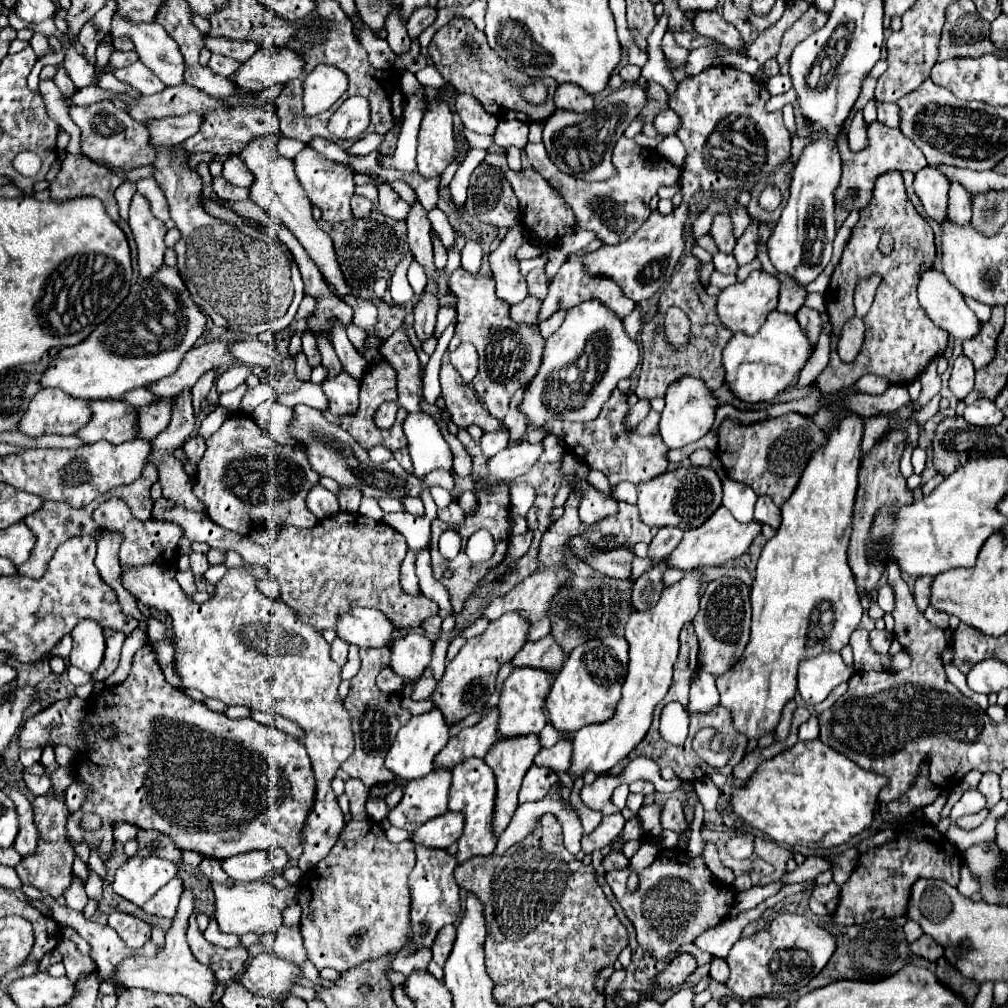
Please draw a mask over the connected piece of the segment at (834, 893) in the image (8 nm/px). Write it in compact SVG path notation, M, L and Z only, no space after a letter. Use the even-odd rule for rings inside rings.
M835 882L825 884L825 886L815 886L815 888L811 890L811 896L813 896L815 900L819 900L819 902L829 902L829 900L833 900L833 898L839 896L839 886L837 886Z

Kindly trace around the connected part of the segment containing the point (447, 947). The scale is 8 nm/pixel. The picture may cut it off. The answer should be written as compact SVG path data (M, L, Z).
M445 926L445 928L441 928L441 932L435 938L435 944L433 944L433 960L439 966L443 966L445 960L449 958L449 952L453 948L453 936L455 936L455 926Z

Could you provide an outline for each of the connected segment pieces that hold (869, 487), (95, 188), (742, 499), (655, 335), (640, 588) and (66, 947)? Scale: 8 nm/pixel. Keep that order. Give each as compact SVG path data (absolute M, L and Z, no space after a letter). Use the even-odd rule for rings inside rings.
M903 426L889 428L889 432L883 436L883 440L879 444L875 444L871 448L871 452L863 456L863 462L861 462L859 490L857 490L855 506L853 506L853 532L851 532L847 554L849 554L849 566L855 574L857 586L863 592L871 592L877 586L881 572L883 572L883 568L879 568L877 564L871 564L867 560L867 554L865 554L869 530L871 530L871 524L873 524L877 510L881 506L905 506L905 504L913 502L913 492L907 488L907 480L899 472L899 458L901 458L905 440L907 440L907 430Z
M67 154L49 190L53 202L65 202L79 196L99 198L107 208L111 220L119 224L119 206L113 192L121 182L123 180L109 172L105 166L99 166L85 156Z
M723 478L723 504L731 510L731 514L739 522L753 520L755 502L757 502L755 492L751 492L745 484L737 484L737 482Z
M687 258L681 266L679 272L673 274L671 282L667 284L667 288L663 290L661 298L659 298L659 318L653 322L643 324L641 328L641 344L643 344L643 364L641 364L641 376L639 376L639 384L635 394L639 398L663 398L669 384L673 384L673 380L677 380L681 374L693 374L699 376L699 380L705 380L707 388L717 390L719 386L723 386L725 380L725 372L721 366L721 350L725 348L725 344L729 342L729 338L733 336L719 320L717 310L715 310L717 298L709 296L699 278L697 278L697 260L693 262L693 258ZM663 302L669 302L669 306L677 306L681 308L691 324L689 330L689 344L681 350L675 350L671 344L667 344L667 340L663 338Z
M665 560L655 566L653 570L647 570L643 576L639 576L639 580L633 586L633 606L637 610L649 610L659 602L659 596L665 588L663 584L663 572L667 570Z
M63 938L63 940L57 944L57 950L59 950L59 954L63 954L63 964L65 964L67 976L69 976L73 982L77 982L83 974L93 974L93 972L99 974L97 964L95 964L89 956L81 954L71 940Z

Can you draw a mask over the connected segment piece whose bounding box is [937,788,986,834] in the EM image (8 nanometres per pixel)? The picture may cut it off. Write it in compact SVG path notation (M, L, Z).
M977 788L965 790L965 794L961 796L961 800L953 806L953 810L951 810L951 816L947 818L947 820L943 820L943 822L939 822L939 832L947 832L947 826L949 826L949 822L953 822L953 820L957 820L959 816L965 816L969 814L974 814L985 808L986 800L984 796L979 792Z

